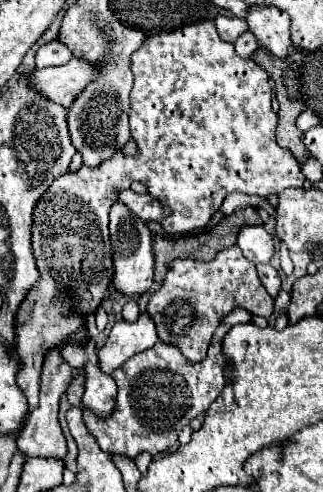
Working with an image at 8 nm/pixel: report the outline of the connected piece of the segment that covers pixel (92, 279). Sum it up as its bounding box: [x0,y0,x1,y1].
[16,20,306,410]

